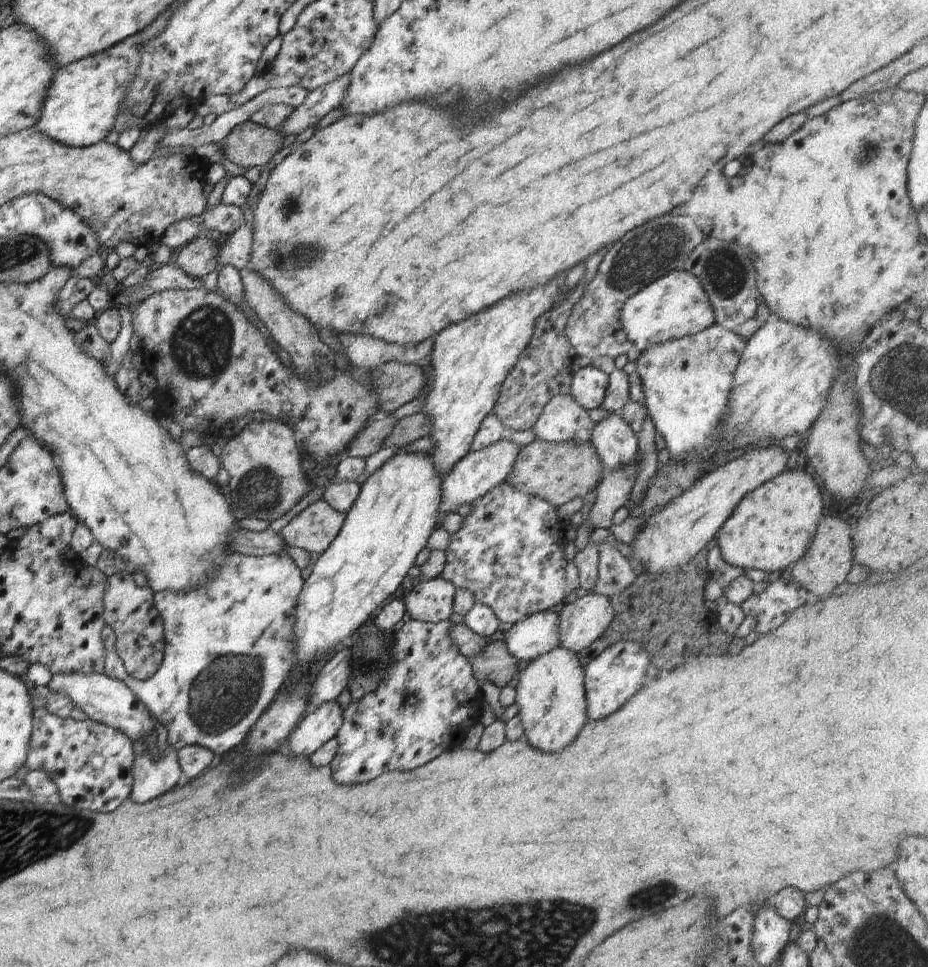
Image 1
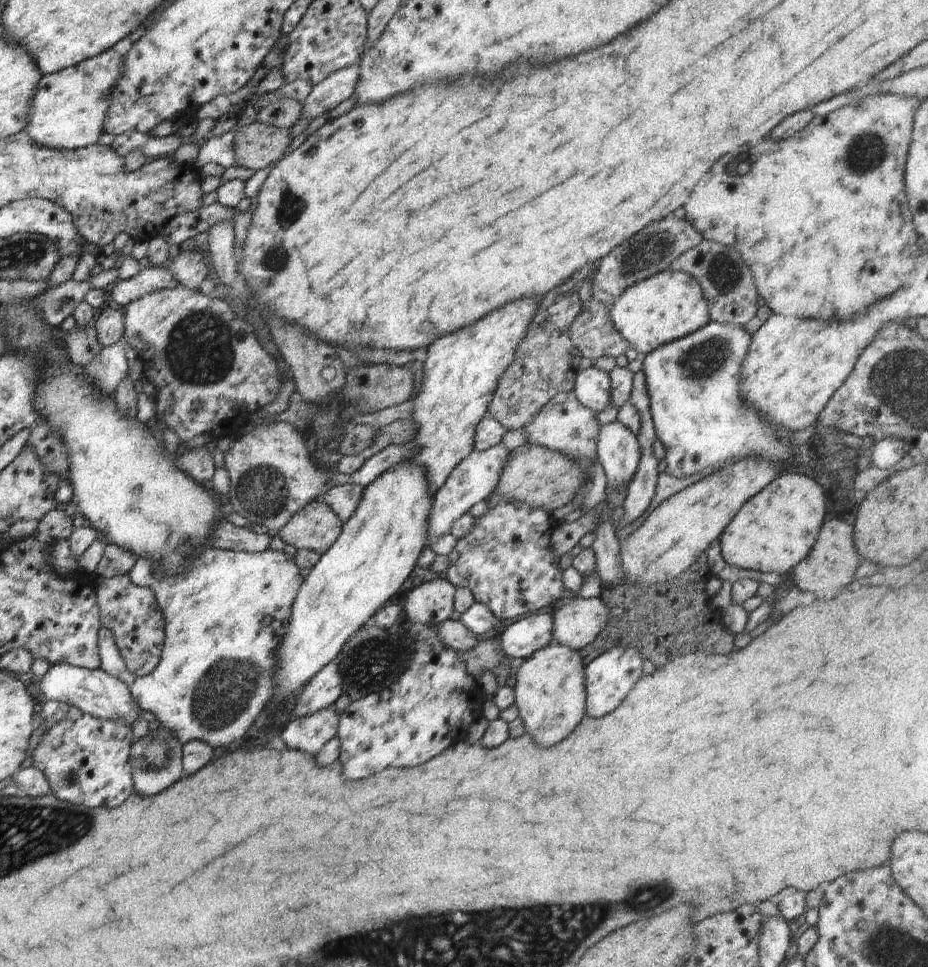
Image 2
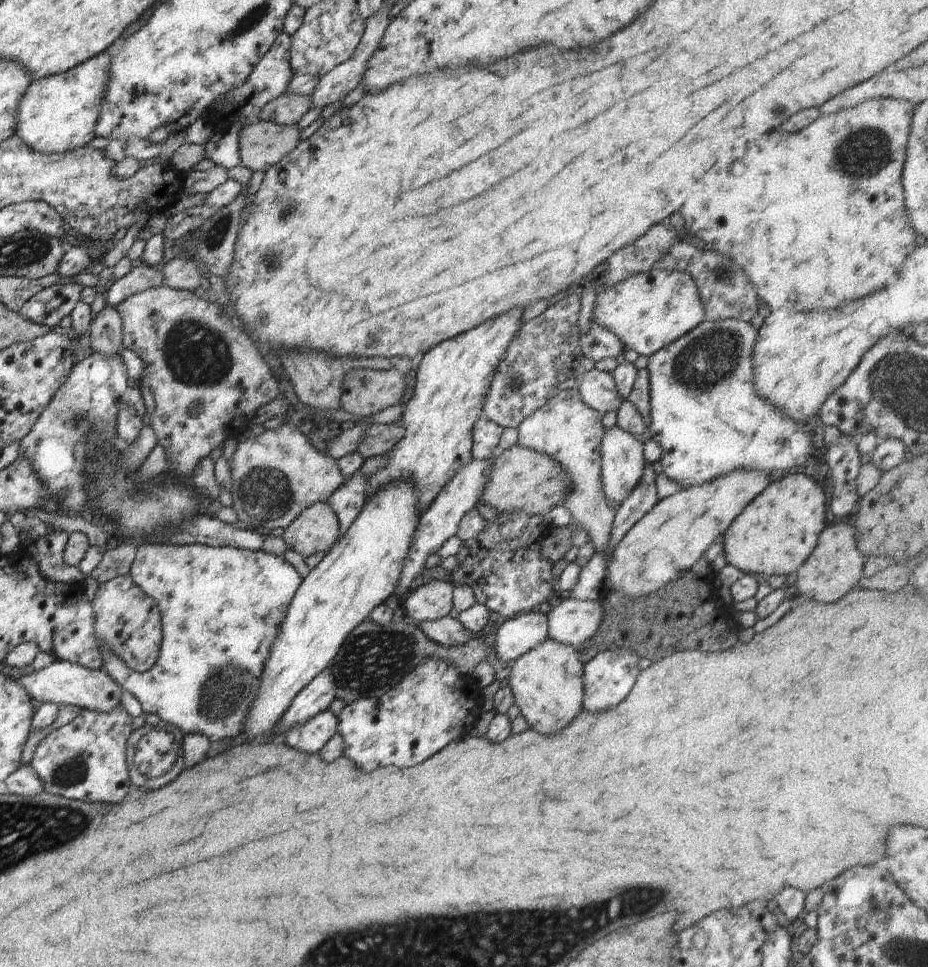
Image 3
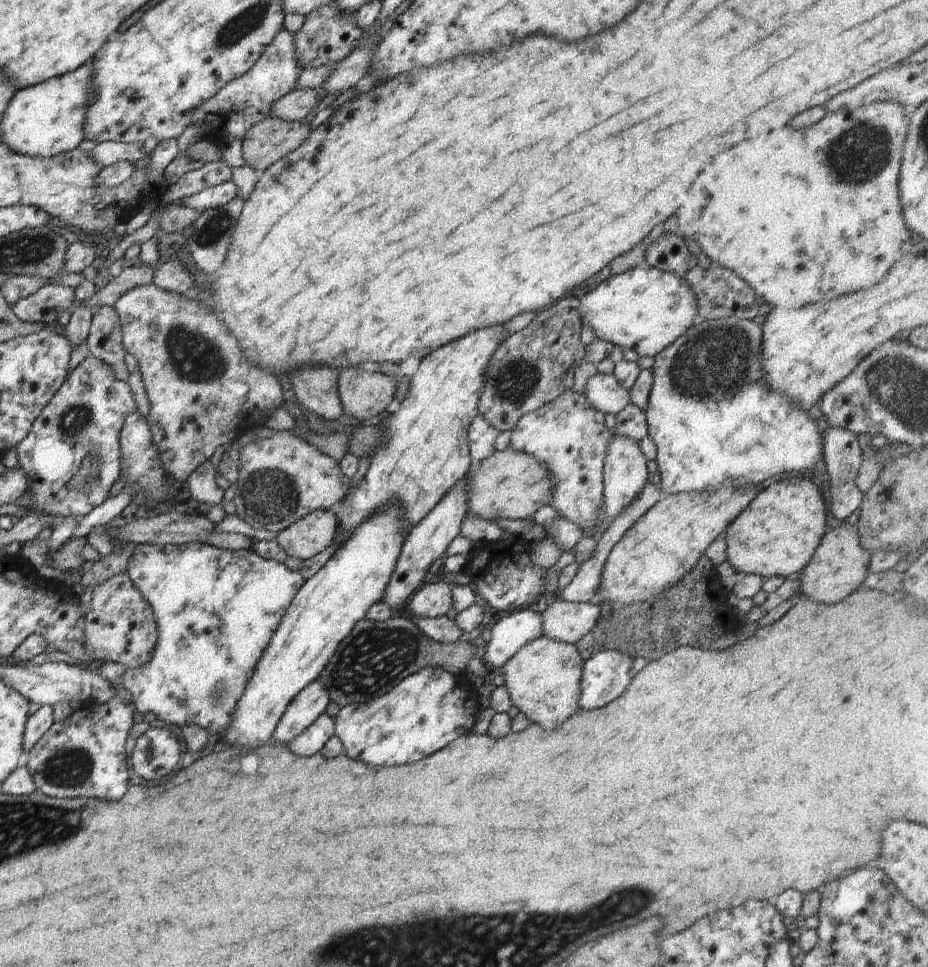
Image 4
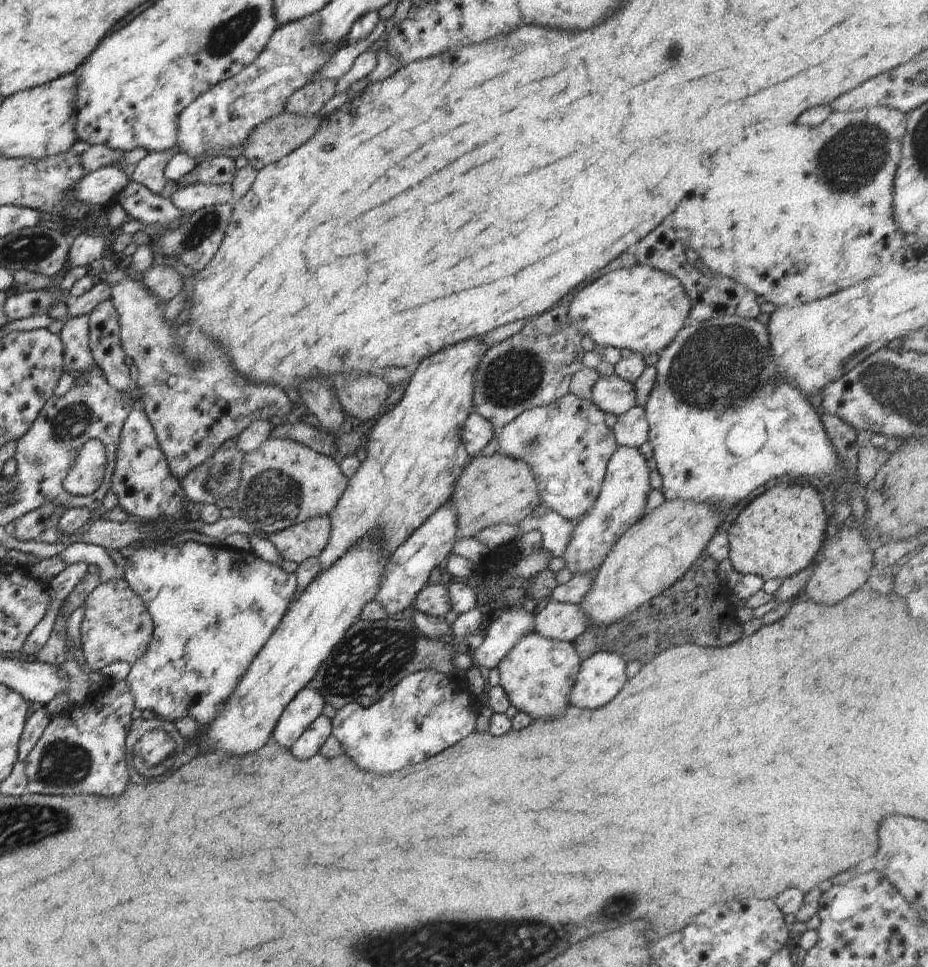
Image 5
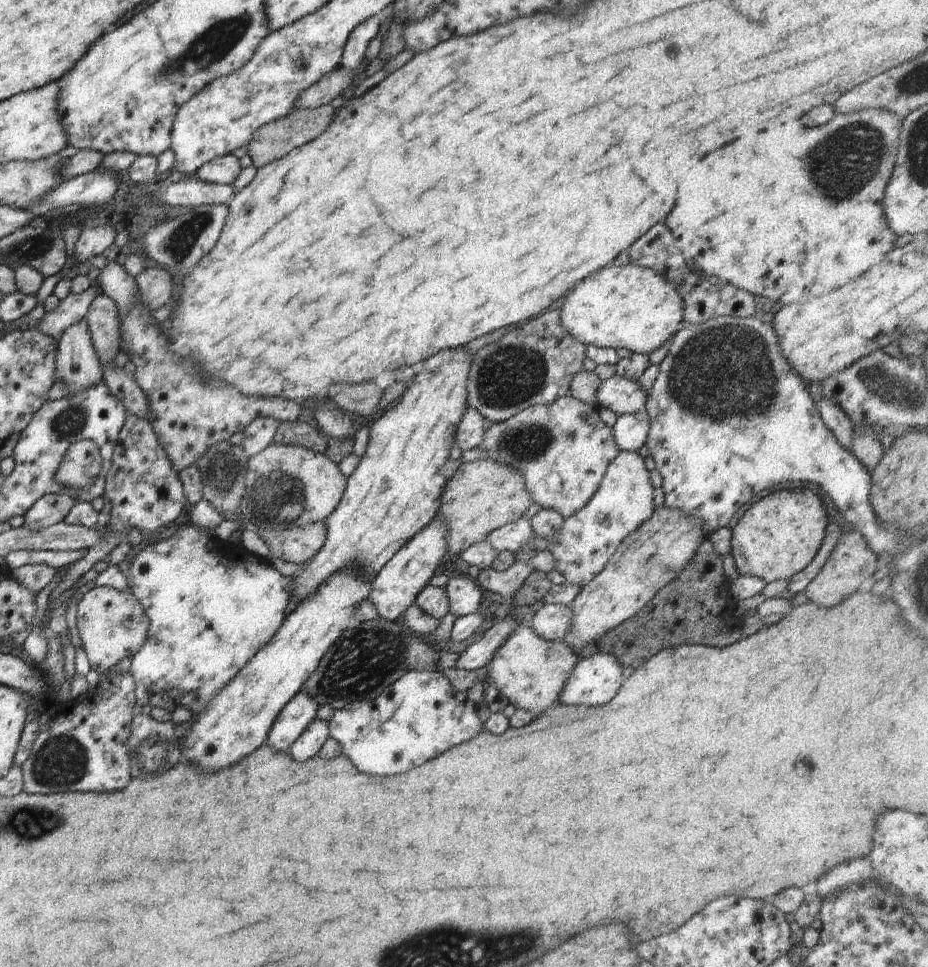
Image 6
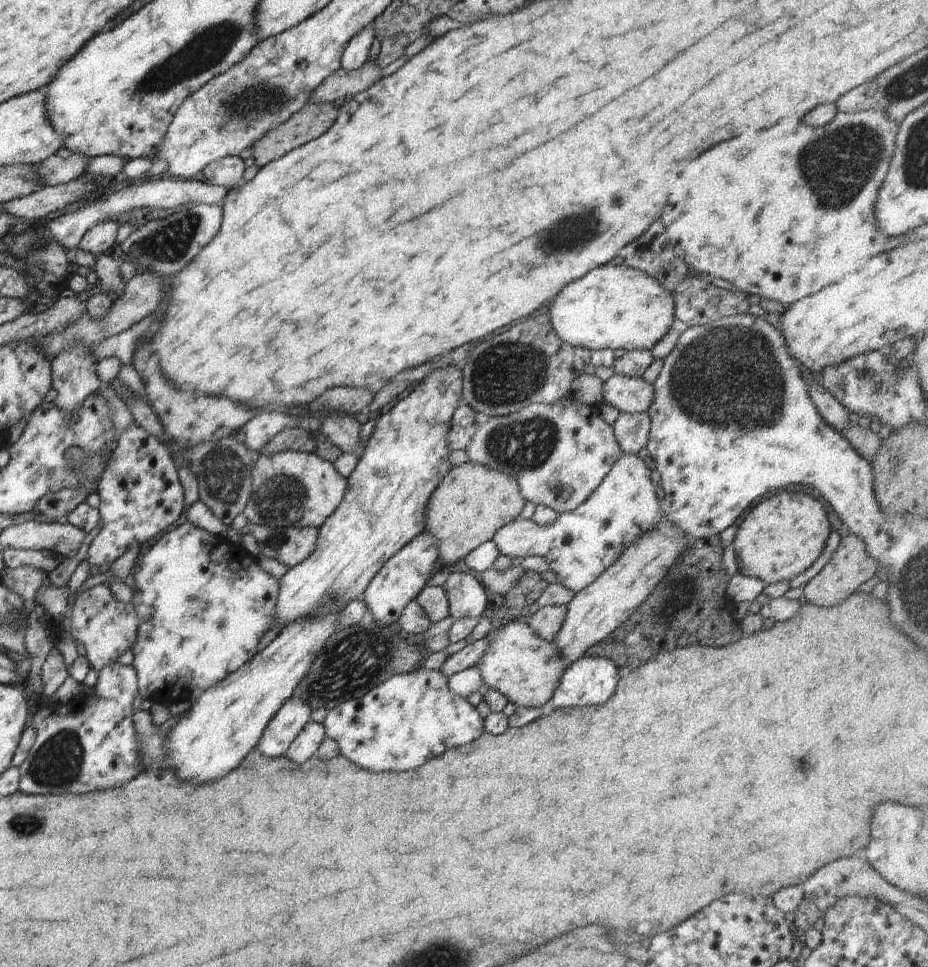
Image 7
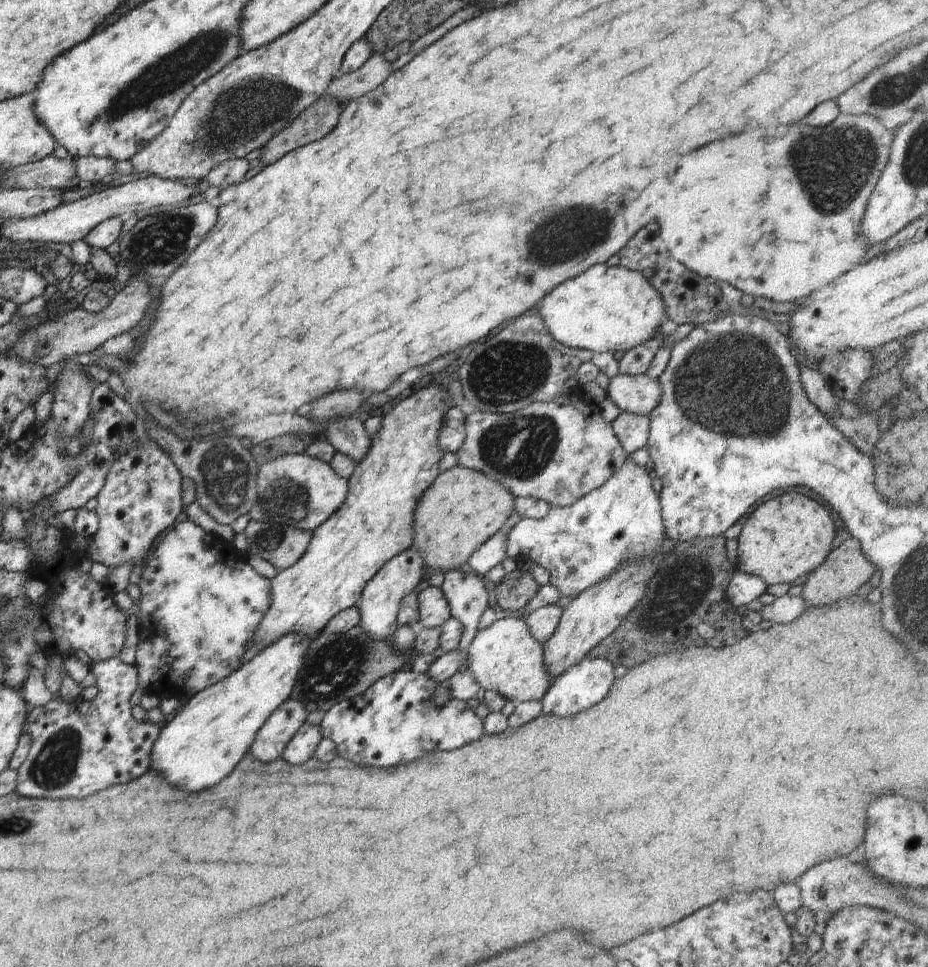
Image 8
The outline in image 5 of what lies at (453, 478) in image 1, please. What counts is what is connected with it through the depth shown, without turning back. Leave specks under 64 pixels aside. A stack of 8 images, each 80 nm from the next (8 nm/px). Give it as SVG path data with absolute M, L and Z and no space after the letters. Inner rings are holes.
M446 501L431 514L397 549L387 562L385 573L381 578L379 591L375 600L378 601L387 614L394 614L412 606L419 590L429 583L430 572L436 566L443 566L447 557L452 554L458 534L457 508Z

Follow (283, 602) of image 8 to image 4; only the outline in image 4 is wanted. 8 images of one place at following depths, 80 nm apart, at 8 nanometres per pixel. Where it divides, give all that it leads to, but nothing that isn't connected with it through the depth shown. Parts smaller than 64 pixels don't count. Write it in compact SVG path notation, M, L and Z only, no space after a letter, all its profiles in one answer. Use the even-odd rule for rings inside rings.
M494 325L477 330L450 342L427 354L410 380L409 396L404 399L400 409L388 415L380 424L386 442L375 449L374 458L364 478L339 504L336 512L339 530L345 532L341 544L366 517L381 509L388 501L399 502L403 510L405 531L410 532L436 506L436 503L469 472L474 465L468 444L467 430L470 423L479 415L479 394L482 394L486 369L495 350L506 340L504 325Z

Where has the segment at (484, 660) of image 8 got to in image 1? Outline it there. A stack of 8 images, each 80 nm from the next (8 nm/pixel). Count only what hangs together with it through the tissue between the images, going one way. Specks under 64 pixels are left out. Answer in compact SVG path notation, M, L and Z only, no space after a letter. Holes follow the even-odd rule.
M563 647L554 648L534 658L516 676L519 680L515 704L525 731L524 739L540 752L562 752L589 721L583 666L577 654Z

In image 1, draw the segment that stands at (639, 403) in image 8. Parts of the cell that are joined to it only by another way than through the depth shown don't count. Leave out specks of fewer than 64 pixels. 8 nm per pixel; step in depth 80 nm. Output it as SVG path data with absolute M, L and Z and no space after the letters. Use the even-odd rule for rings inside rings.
M590 365L582 367L574 376L571 386L571 396L584 408L594 410L602 407L609 376Z

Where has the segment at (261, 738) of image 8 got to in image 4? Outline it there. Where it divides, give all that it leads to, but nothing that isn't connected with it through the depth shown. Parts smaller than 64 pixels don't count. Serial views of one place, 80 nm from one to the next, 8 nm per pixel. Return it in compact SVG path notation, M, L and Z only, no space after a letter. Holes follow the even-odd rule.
M313 680L290 702L277 724L272 740L288 744L325 712L328 702L330 697L322 681Z

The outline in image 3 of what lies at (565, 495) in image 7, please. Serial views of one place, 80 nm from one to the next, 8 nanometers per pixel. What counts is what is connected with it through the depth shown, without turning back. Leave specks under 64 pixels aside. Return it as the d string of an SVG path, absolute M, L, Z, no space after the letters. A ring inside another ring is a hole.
M567 389L554 396L540 410L520 422L517 445L556 460L570 482L564 500L560 502L572 516L572 523L578 524L594 542L595 552L608 548L610 530L615 518L615 510L608 508L602 485L601 461L604 426L600 412L584 404L577 389Z

